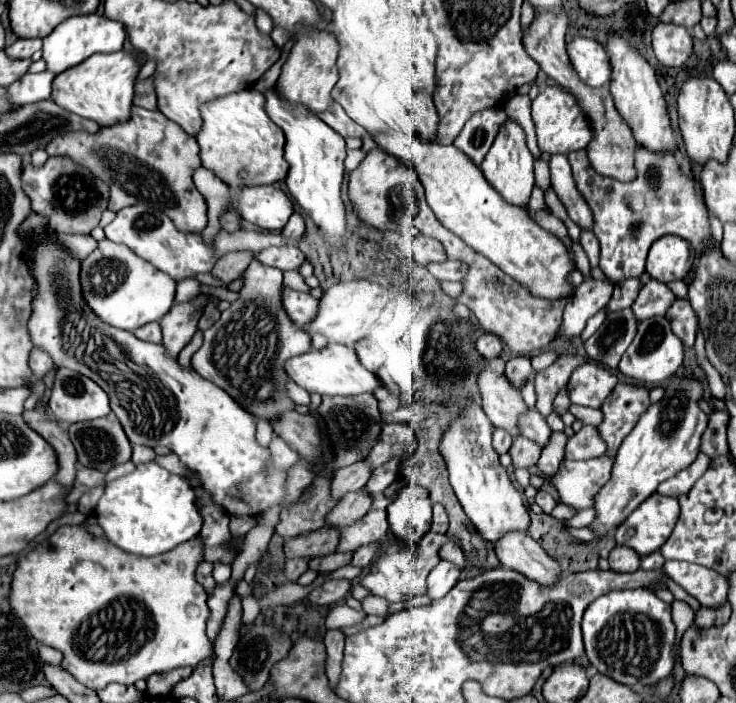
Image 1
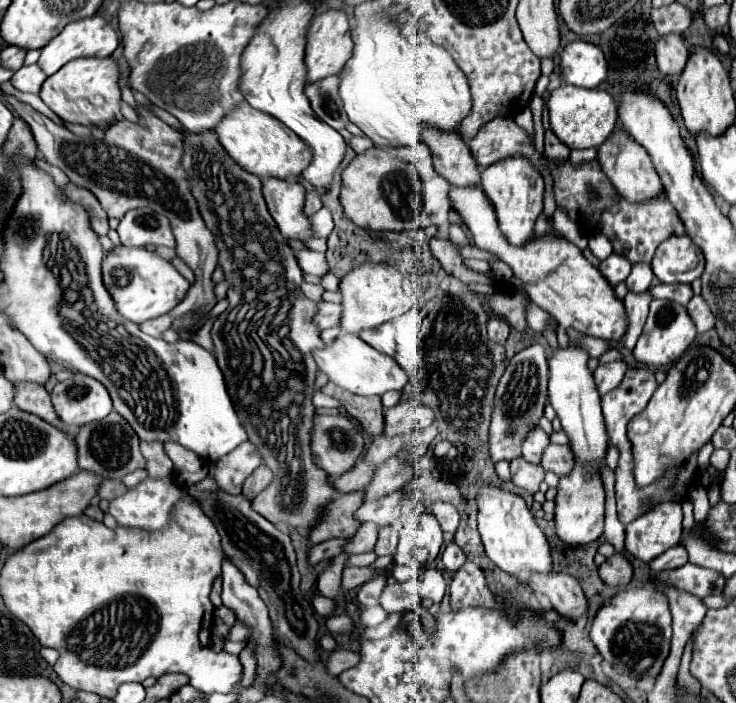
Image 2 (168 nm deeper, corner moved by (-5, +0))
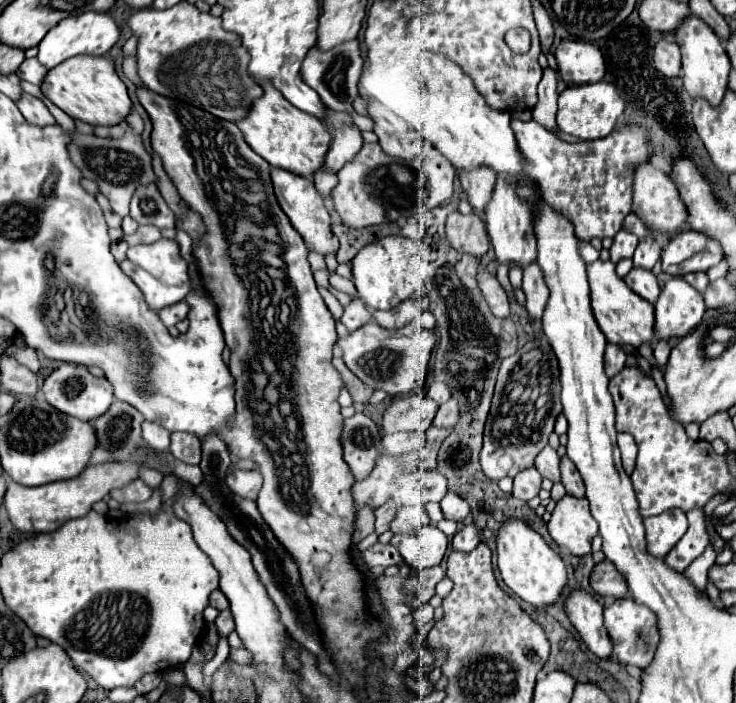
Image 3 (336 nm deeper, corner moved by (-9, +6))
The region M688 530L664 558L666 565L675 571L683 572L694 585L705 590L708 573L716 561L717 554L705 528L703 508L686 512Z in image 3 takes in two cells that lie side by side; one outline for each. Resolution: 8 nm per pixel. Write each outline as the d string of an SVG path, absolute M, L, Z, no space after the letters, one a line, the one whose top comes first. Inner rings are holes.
M703 508L687 511L686 518L688 518L686 534L682 536L682 539L676 543L676 546L664 558L666 565L680 572L685 571L711 544L704 524Z
M709 544L704 553L702 553L700 557L697 557L683 573L694 582L694 585L698 586L701 590L705 590L709 580L709 569L714 566L716 558L717 554L715 553L713 545Z

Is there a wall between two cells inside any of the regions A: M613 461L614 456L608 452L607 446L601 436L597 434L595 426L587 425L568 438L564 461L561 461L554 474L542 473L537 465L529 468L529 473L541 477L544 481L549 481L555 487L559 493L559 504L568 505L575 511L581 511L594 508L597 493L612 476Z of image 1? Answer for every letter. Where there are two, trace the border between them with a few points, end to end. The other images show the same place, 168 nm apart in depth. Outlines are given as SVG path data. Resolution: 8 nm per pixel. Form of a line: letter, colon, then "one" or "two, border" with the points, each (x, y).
A: two, border (608, 453), (602, 454), (599, 457), (585, 459), (564, 459)

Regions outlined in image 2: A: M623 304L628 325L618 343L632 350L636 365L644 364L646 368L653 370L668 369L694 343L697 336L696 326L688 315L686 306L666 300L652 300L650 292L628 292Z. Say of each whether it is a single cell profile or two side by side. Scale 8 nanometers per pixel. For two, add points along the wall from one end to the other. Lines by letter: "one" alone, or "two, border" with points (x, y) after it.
A: two, border (652, 300), (648, 305), (647, 316), (632, 350)

